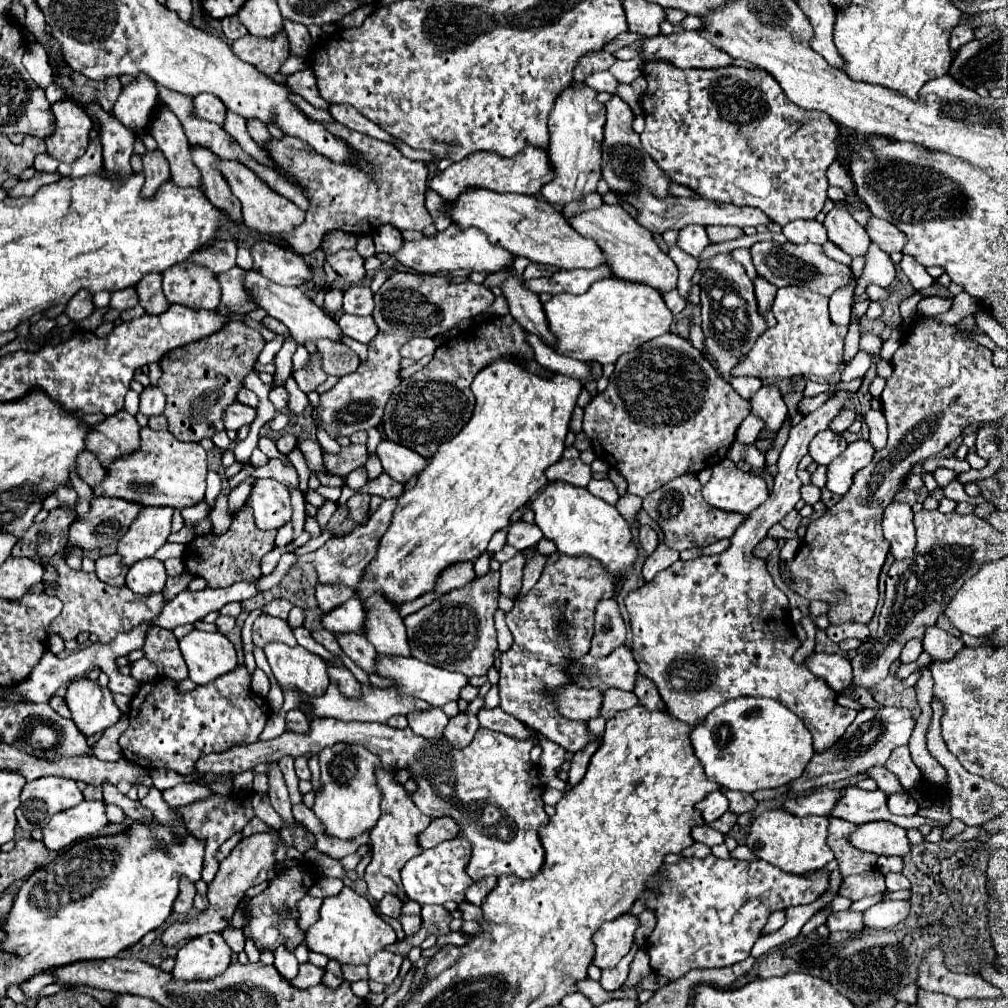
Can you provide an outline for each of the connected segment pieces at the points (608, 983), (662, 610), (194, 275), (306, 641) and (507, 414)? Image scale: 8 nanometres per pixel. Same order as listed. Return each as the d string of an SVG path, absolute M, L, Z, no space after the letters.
M634 944L629 953L613 969L601 971L600 984L606 991L619 989L628 978L629 966L640 947Z
M838 391L820 409L810 415L804 415L804 419L790 429L790 437L778 459L778 475L774 477L774 489L770 493L770 499L766 499L762 507L748 515L748 519L738 527L738 531L730 539L732 545L724 553L716 557L698 557L694 561L676 561L672 567L660 571L652 581L626 595L624 605L630 613L634 649L632 653L638 659L640 675L654 681L664 703L670 707L670 711L674 711L674 715L678 715L678 719L686 719L686 723L696 723L728 699L736 699L742 695L770 697L786 705L806 723L808 731L814 737L814 751L824 751L826 747L834 745L836 739L854 721L858 711L840 707L836 703L836 693L822 679L814 677L806 667L794 665L792 655L800 647L800 643L798 637L792 633L792 625L786 621L788 599L774 585L772 575L766 569L766 561L754 557L752 553L760 539L766 537L768 529L778 523L784 515L788 515L800 501L802 483L796 475L798 463L804 455L808 455L808 443L812 441L812 437L828 429L832 419L850 405L852 395L852 391Z
M178 263L162 273L164 295L170 303L180 303L192 309L218 309L220 285L216 275L194 263Z
M303 626L293 630L298 645L308 649L310 652L322 657L325 661L334 663L334 655L326 650L321 644L316 642L310 635L310 631Z
M502 357L502 359L498 359L498 361L490 363L490 365L486 365L486 367L474 377L470 388L474 397L476 397L476 405L474 405L474 411L472 417L470 417L470 421L466 423L466 427L464 427L454 439L442 443L442 447L434 453L434 457L432 457L432 461L430 461L430 467L426 467L426 471L418 477L414 489L406 491L406 493L398 499L398 507L396 507L396 511L394 511L394 519L392 519L392 523L390 523L386 535L384 535L382 541L380 541L378 555L376 555L376 557L372 559L372 563L366 567L366 573L364 573L362 581L360 581L358 587L356 587L356 593L358 593L360 599L366 599L366 597L374 595L376 591L382 591L392 603L402 605L402 603L406 603L406 601L412 601L412 599L416 599L416 597L420 597L420 595L432 591L436 577L438 577L440 571L446 569L450 563L474 561L480 553L486 551L488 541L492 539L492 535L494 535L498 529L510 525L510 515L512 515L516 509L524 507L524 505L538 493L538 489L542 489L542 487L548 483L544 471L546 471L550 465L554 465L558 459L562 459L564 441L566 441L566 433L568 433L568 429L570 429L572 411L574 411L576 401L578 401L578 395L580 395L580 391L582 391L582 383L580 383L578 379L572 379L572 377L568 377L568 375L558 375L558 373L552 373L552 377L548 377L548 379L544 377L544 379L542 379L542 375L530 373L528 367L522 363L522 359L518 359L518 357L508 357L508 359Z

